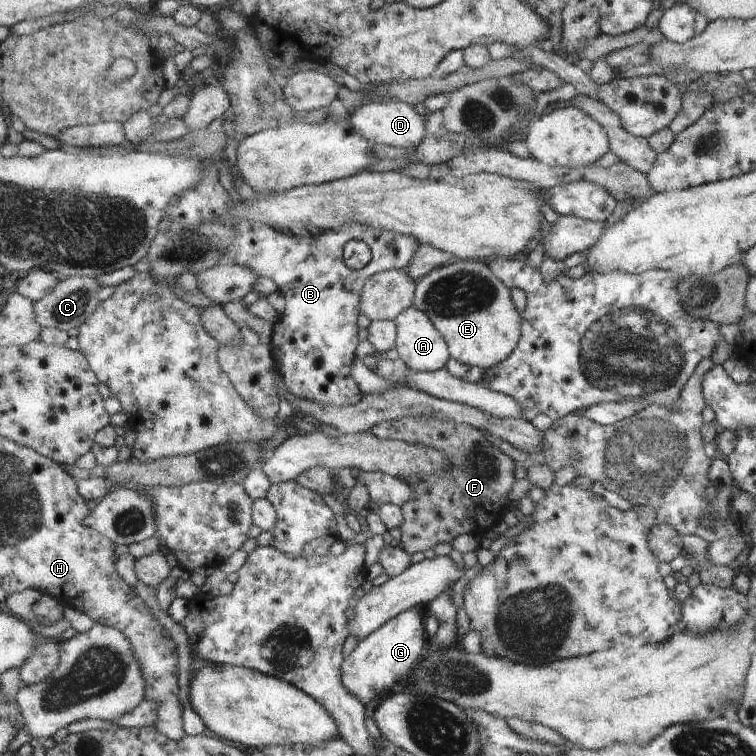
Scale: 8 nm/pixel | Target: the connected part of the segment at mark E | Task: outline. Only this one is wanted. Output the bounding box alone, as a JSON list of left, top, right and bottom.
[414,259,523,371]

